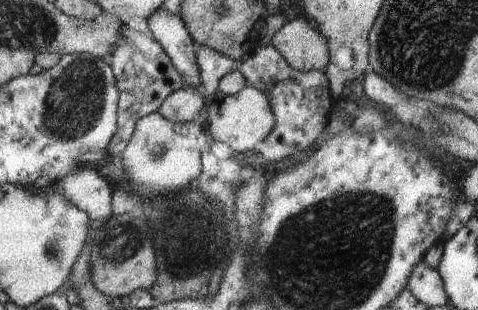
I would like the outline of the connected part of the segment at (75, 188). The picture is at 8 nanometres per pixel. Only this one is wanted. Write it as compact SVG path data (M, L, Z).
M94 164L82 166L76 173L64 177L58 183L40 188L34 185L24 186L24 189L36 196L62 193L72 205L88 213L92 221L108 221L115 216L113 188L111 181Z

